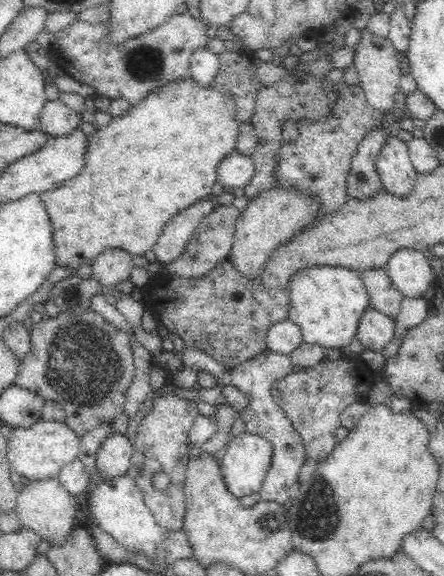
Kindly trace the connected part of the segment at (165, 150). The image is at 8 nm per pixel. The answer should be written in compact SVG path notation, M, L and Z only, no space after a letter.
M188 77L186 79L176 79L170 81L168 86L158 92L150 92L144 96L143 100L126 114L126 116L113 117L108 126L98 127L93 135L88 137L88 150L86 150L86 160L84 169L71 180L64 181L59 187L50 191L40 193L40 199L44 201L44 206L50 221L52 221L52 240L54 251L56 251L56 266L69 266L72 272L81 264L94 264L96 257L105 248L120 248L128 251L133 257L143 256L148 250L153 250L164 225L175 215L188 208L191 204L211 196L212 186L217 183L217 167L230 152L236 151L236 140L238 140L238 130L240 123L236 120L236 102L233 95L225 91L224 88L217 88L212 82L210 86L199 86L198 81Z

